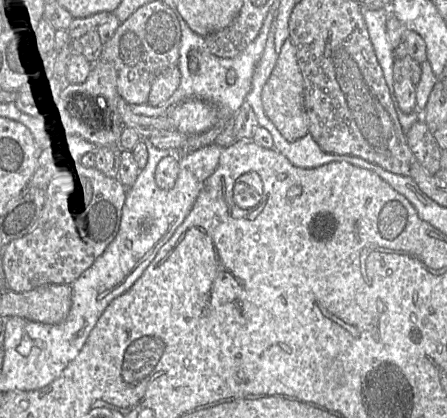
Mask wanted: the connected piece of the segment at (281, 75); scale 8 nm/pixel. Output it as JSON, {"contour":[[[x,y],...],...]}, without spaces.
{"contour":[[[290,37],[283,43],[275,67],[263,86],[261,101],[266,116],[287,141],[294,142],[309,133],[308,118],[303,102],[303,78]]]}

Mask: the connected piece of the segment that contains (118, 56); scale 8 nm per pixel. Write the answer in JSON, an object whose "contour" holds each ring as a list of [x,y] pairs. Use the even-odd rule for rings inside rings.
{"contour":[[[161,1],[146,3],[121,22],[113,36],[103,44],[98,60],[111,63],[117,71],[117,91],[128,104],[147,104],[154,80],[163,72],[177,66],[181,41],[181,26],[174,11]]]}

